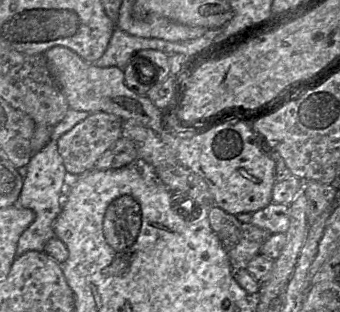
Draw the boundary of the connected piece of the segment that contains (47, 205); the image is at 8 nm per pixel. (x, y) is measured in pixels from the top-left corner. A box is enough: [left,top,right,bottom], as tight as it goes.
[16,108,90,257]

